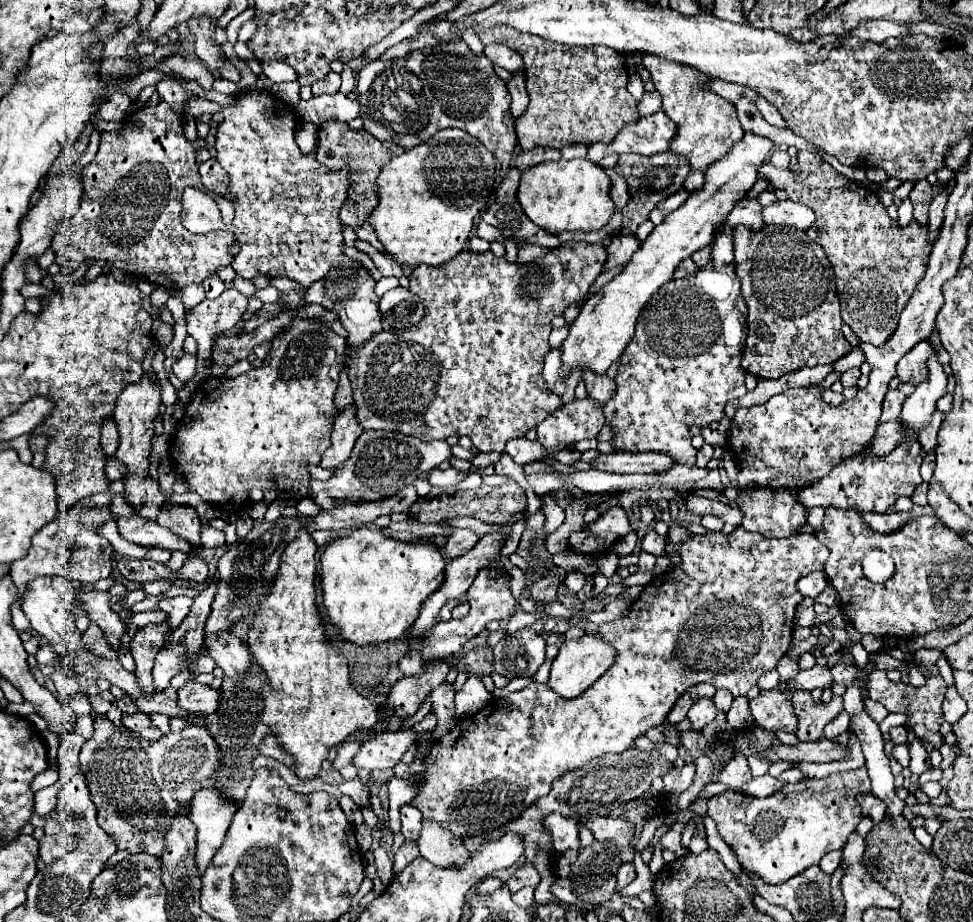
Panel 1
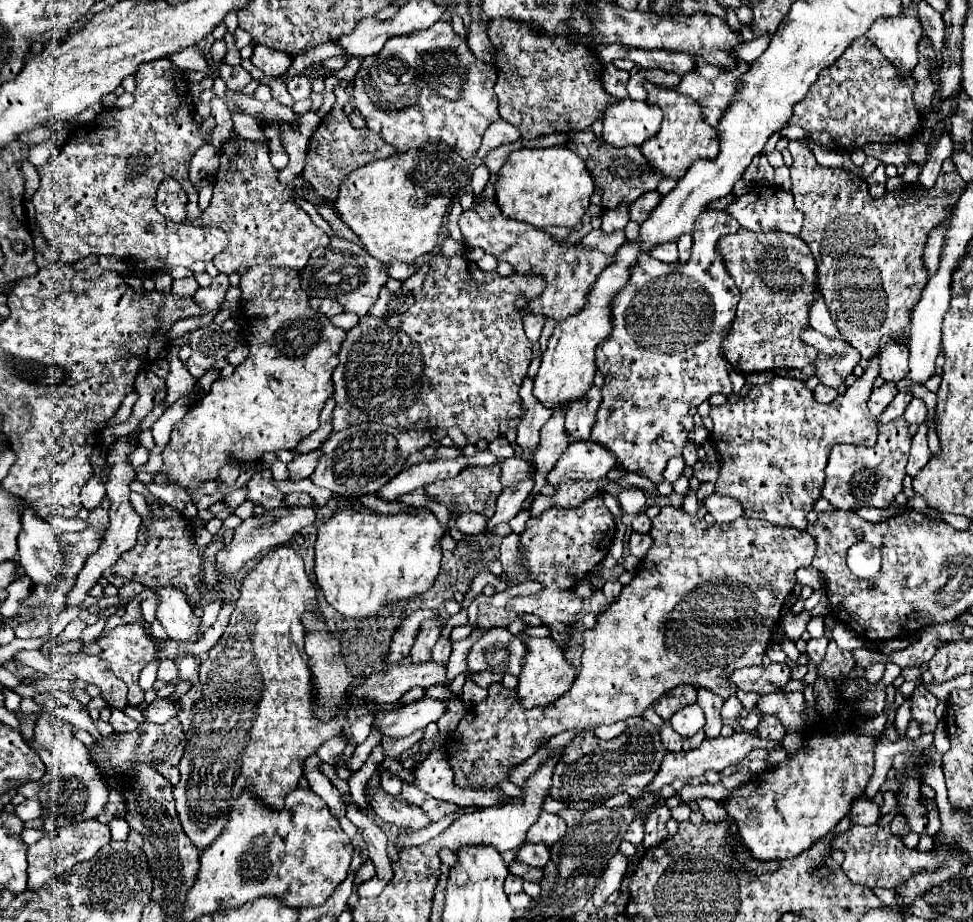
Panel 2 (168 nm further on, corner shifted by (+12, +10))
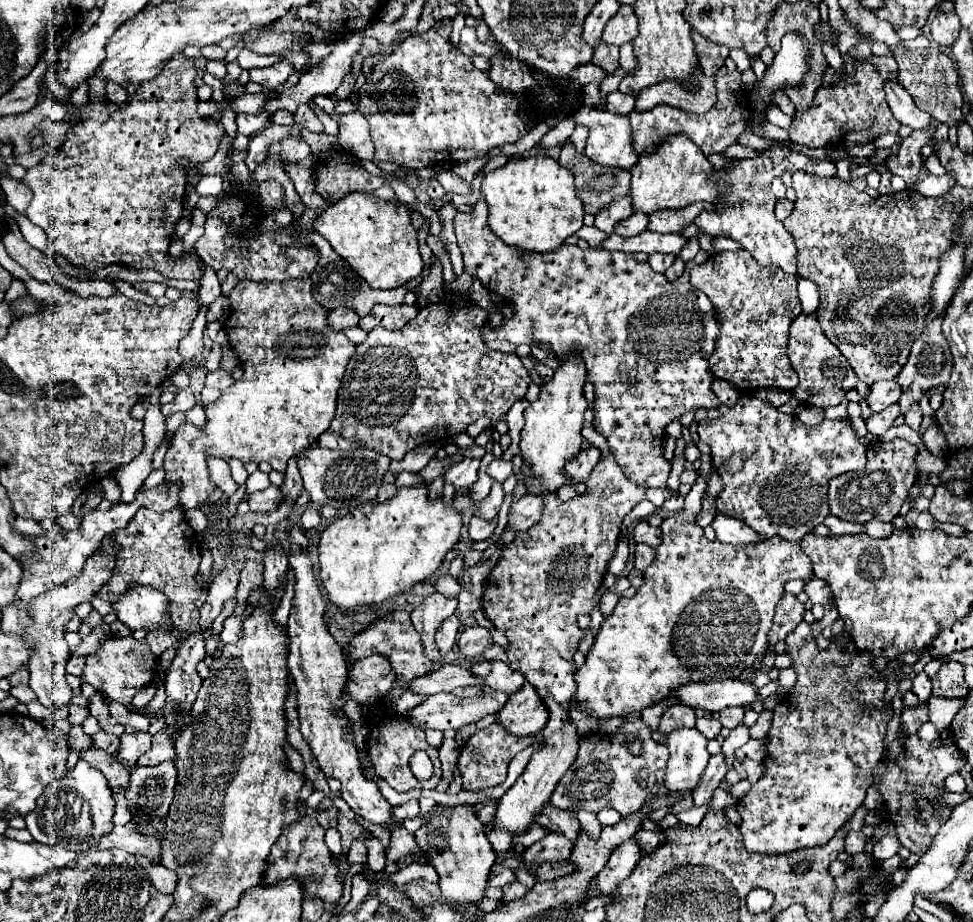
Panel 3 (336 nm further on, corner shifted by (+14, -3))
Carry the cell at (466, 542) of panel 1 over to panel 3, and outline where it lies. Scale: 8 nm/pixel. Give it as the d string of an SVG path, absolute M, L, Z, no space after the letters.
M473 517L469 523L469 537L471 541L487 541L493 537L495 527L497 527L497 519L485 521L481 517Z

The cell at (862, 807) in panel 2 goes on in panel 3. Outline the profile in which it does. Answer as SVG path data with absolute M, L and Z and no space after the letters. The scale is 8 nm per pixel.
M849 831L847 833L847 839L845 839L845 851L855 855L855 853L861 853L863 847L867 843L867 837L861 833L861 831Z

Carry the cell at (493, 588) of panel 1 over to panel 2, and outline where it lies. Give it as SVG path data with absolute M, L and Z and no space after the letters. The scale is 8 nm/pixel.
M415 610L411 616L407 616L401 626L397 628L397 632L393 634L391 640L391 648L389 648L389 656L385 658L385 664L399 664L399 660L409 656L409 650L415 642L415 634L419 632L419 626L425 618L431 618L435 614L435 610Z

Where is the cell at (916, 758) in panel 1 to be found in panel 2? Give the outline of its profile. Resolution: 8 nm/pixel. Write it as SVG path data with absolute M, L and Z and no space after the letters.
M905 698L905 702L899 706L897 716L895 716L895 724L897 724L897 728L899 728L899 734L905 734L909 720L911 720L911 700Z

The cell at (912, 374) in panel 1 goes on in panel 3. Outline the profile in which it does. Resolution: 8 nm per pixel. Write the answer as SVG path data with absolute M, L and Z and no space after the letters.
M877 381L871 385L871 395L869 395L869 405L873 413L883 411L885 407L889 407L891 403L897 403L897 399L901 397L901 387L897 387L897 381Z

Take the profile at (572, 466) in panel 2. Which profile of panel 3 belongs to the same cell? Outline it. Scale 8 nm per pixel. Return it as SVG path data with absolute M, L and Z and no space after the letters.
M525 495L519 501L515 501L509 511L507 527L515 531L527 531L529 527L533 527L537 519L541 519L543 499L545 495Z

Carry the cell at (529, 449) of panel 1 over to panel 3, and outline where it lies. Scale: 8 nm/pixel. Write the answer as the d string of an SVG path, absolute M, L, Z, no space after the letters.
M493 459L491 465L487 467L487 473L495 481L505 481L507 477L513 475L513 463L511 461L505 461L505 459Z

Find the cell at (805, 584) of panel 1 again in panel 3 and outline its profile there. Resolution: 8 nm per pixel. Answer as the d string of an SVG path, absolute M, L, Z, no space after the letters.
M811 579L811 581L807 581L805 583L805 593L809 595L809 601L813 603L813 605L827 605L829 601L831 601L831 591L829 591L829 587L827 587L827 583L825 581L821 581L821 579Z

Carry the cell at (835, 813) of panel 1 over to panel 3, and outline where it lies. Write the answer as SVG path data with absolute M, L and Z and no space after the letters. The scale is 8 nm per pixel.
M799 623L789 635L787 635L787 649L785 649L791 659L793 659L793 669L797 673L797 683L795 687L789 691L789 695L785 695L787 699L783 699L775 709L773 709L773 721L771 721L771 729L767 735L767 749L769 755L765 757L763 765L765 765L765 773L763 777L751 787L751 791L739 799L737 803L737 811L741 815L741 825L739 831L743 833L745 839L745 849L749 853L761 853L761 855L785 855L785 853L793 853L799 849L807 849L807 847L817 847L817 845L825 845L855 813L857 807L863 805L865 801L865 791L867 787L873 783L873 767L877 767L877 763L881 761L883 755L883 737L887 731L887 723L891 719L891 709L887 709L887 705L883 703L883 693L885 693L885 673L871 669L871 661L873 657L869 653L857 653L857 655L849 655L845 653L839 645L831 643L827 649L819 649L815 645L815 639L811 637L811 625L809 623Z

